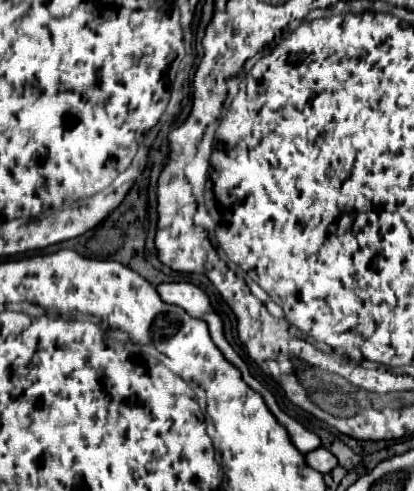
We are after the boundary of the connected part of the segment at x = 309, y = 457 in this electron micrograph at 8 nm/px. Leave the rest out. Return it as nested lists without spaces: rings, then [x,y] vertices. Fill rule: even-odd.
[[[318,448],[318,450],[310,452],[310,454],[306,454],[306,462],[308,462],[314,470],[318,470],[318,472],[322,472],[322,474],[326,474],[326,472],[330,472],[334,466],[338,466],[336,456],[330,454],[326,448]]]

